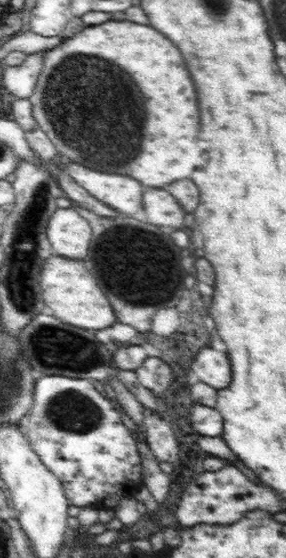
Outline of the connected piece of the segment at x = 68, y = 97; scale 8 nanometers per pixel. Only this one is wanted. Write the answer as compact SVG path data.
M110 20L62 39L58 46L44 51L44 66L29 99L36 122L59 154L86 168L132 176L146 186L164 186L176 178L192 176L192 172L204 164L204 160L200 160L200 144L196 144L196 132L200 132L200 108L196 104L194 82L178 48L152 26Z

